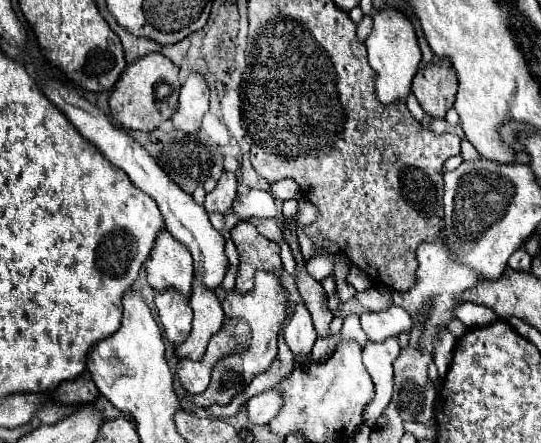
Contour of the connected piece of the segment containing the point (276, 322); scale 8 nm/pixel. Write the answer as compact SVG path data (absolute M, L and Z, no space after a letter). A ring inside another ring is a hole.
M265 271L255 273L255 285L249 293L239 293L237 289L227 293L225 301L221 303L225 315L245 319L251 327L253 339L245 351L233 353L233 355L221 359L213 367L213 377L211 377L211 383L209 383L205 393L189 395L197 407L209 407L213 403L227 405L235 395L239 395L251 383L251 379L255 375L263 373L271 365L271 361L277 357L277 335L279 335L279 331L287 319L287 301L289 301L289 293L281 285L279 277L275 277L273 273L265 273Z

